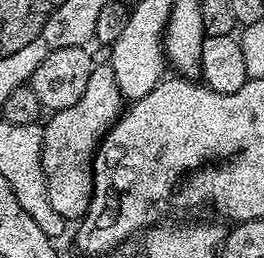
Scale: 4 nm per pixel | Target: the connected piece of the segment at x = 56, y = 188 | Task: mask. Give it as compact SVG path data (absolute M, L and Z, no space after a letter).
M96 66L90 74L90 82L86 82L82 98L78 98L74 106L47 117L48 124L43 125L44 137L40 143L42 170L46 178L46 194L50 194L50 206L62 214L64 221L76 222L86 214L92 197L92 158L121 112L122 97L111 67Z

